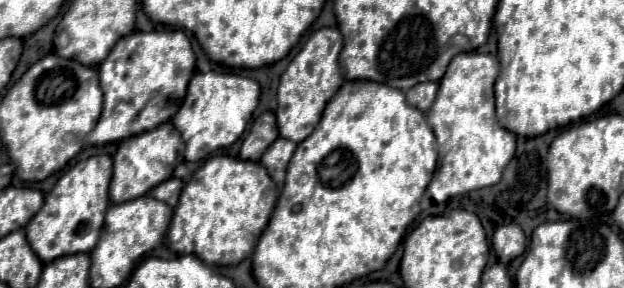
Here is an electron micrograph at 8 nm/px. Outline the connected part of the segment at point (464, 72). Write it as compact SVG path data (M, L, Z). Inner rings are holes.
M460 53L450 61L446 75L440 79L436 101L428 111L440 157L426 191L437 203L498 183L504 167L514 157L516 135L500 127L494 115L494 81L498 71L500 65L494 55Z

